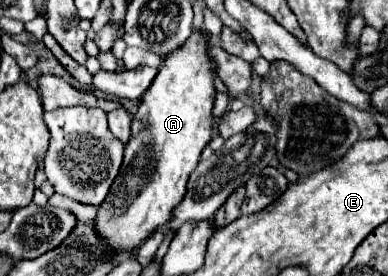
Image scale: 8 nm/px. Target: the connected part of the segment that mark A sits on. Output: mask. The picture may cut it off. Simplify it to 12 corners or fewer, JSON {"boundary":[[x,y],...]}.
{"boundary":[[165,57],[93,219],[131,253],[169,223],[211,141],[215,63]]}

